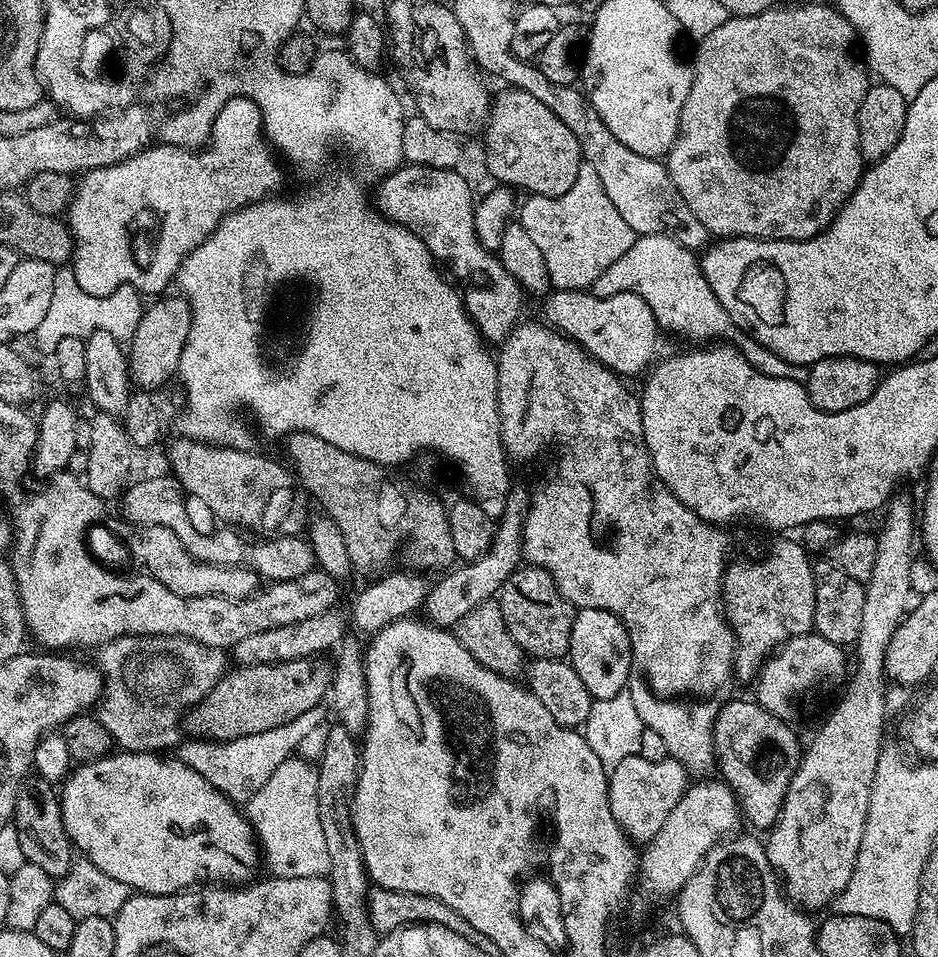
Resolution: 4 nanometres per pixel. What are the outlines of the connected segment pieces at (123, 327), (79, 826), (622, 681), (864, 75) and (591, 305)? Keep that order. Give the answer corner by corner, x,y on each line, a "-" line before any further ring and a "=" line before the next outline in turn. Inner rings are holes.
59,269
53,275
50,307
32,338
36,340
37,348
48,356
55,355
58,342
68,337
85,340
92,333
102,332
111,334
122,342
131,341
144,309
141,300
141,293
132,284
120,284
118,290
108,295
88,294
78,285
71,269
=
120,750
115,754
103,756
101,760
73,767
69,772
67,780
62,784
64,792
62,790
59,793
62,822
65,823
66,834
69,835
73,845
79,851
80,848
84,851
81,852
83,859
94,862
94,866
98,866
98,870
102,870
102,874
110,874
110,878
118,878
118,882
128,885
129,889
150,896
172,896
176,892
183,892
203,885
205,882
219,882
225,886
243,886
255,881
258,876
256,867
261,867
262,864
262,853
247,815
241,809
239,812
236,809
239,807
233,801
227,800
217,788
210,786
210,782
206,782
206,778
202,778
202,774
194,774
194,770
190,770
190,766
186,766
178,759
163,760
162,757
163,755
154,752
=
582,608
572,617
567,659
578,670
578,678
586,682
593,700
614,698
628,687
632,665
632,643
626,626
612,612
601,608
=
800,4
797,8
777,6
757,16
729,15
718,30
706,34
695,45
696,61
691,61
692,81
690,94
680,111
680,125
676,141
668,151
666,163
678,194
682,194
686,206
698,217
698,222
716,238
729,236
753,236
759,240
808,240
831,224
836,213
840,211
853,192
860,187
860,180
866,171
866,161
860,149
860,135
856,112
862,106
862,98
870,87
870,72
865,61
852,53
852,43
858,37
852,23
840,12
839,7
828,4
=
553,291
544,304
543,319
557,332
580,344
595,360
601,360
611,372
629,378
648,364
656,352
656,335
662,329
656,322
652,308
641,296
633,292
619,292
597,296
595,291

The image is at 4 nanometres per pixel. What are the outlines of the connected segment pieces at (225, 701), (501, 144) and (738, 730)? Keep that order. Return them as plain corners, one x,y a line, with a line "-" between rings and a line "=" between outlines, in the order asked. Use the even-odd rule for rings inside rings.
327,659
236,666
233,672
232,669
225,671
210,694
206,694
206,698
192,709
191,733
198,738
219,742
242,738
246,734
262,734
262,730
274,730
274,726
282,726
282,722
298,718
298,714
318,706
329,695
334,668
324,660
=
509,87
500,97
493,99
490,104
488,122
482,129
484,136
484,164
488,172
493,176
493,181
507,186
513,190
519,190
524,194
534,196
561,196
574,186
582,167
580,155
580,143
574,134
566,128
566,122
554,114
534,98
534,94
526,94
522,90
=
730,698
720,707
714,722
714,746
718,761
718,772
725,784
732,788
736,803
740,806
743,817
756,828
771,829
782,810
782,802
786,798
786,790
800,765
802,740
796,737
794,729
788,725
787,719
776,716
770,710
756,703
755,699
736,700

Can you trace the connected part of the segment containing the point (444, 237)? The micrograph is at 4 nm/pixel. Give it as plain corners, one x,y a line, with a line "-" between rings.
401,166
379,181
380,189
374,192
374,204
389,220
409,228
433,254
441,265
448,264
447,271
457,276
465,288
462,288
462,299
469,316
476,323
477,330
489,345
499,346
505,338
521,323
524,312
526,293
520,283
502,266
499,255
488,252
482,242
478,242
478,234
474,230
474,195
472,188
460,177
459,171
451,168
418,168
415,166

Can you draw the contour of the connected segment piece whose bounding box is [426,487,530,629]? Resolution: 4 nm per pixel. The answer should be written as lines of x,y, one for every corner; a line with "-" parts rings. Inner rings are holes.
513,487
508,495
503,497
504,513
498,516
492,549
483,556
461,563
459,565
461,568
453,567
445,571
441,575
445,576
437,584
435,581
429,587
426,616
431,623
441,628
451,629
462,618
466,618
466,614
470,614
474,606
482,606
482,602
493,599
513,572
521,567
524,550
524,515
528,512
529,503
529,489

